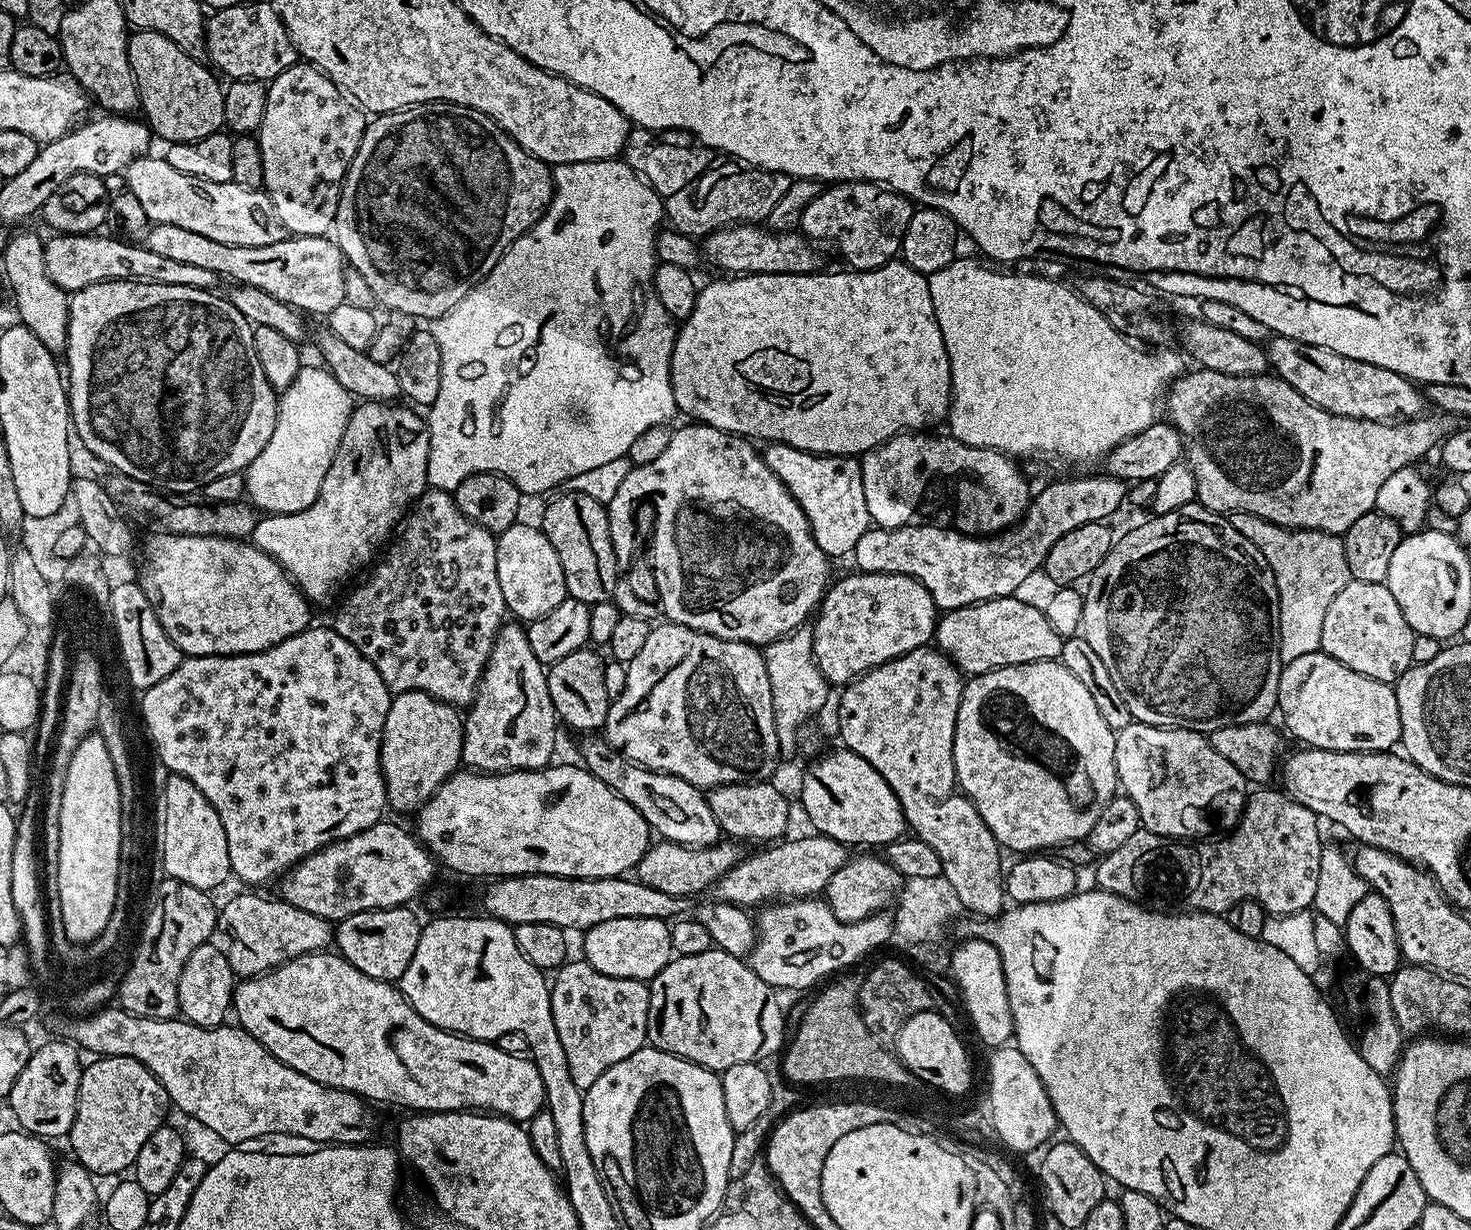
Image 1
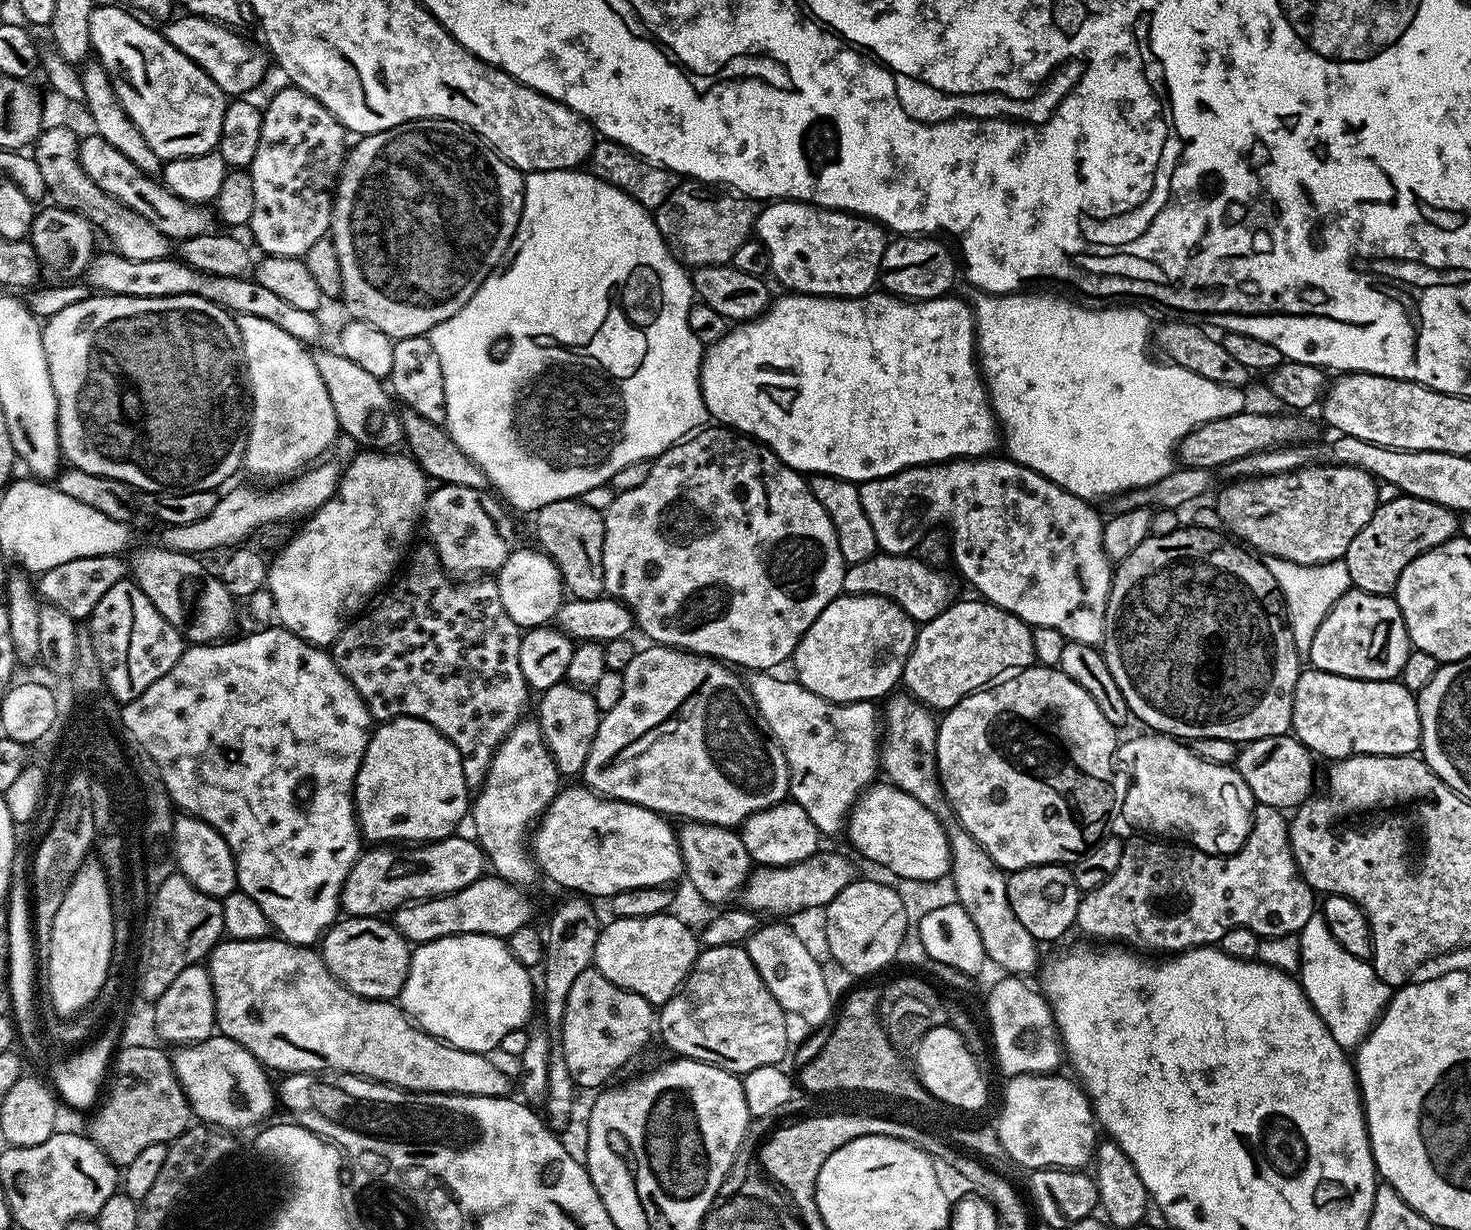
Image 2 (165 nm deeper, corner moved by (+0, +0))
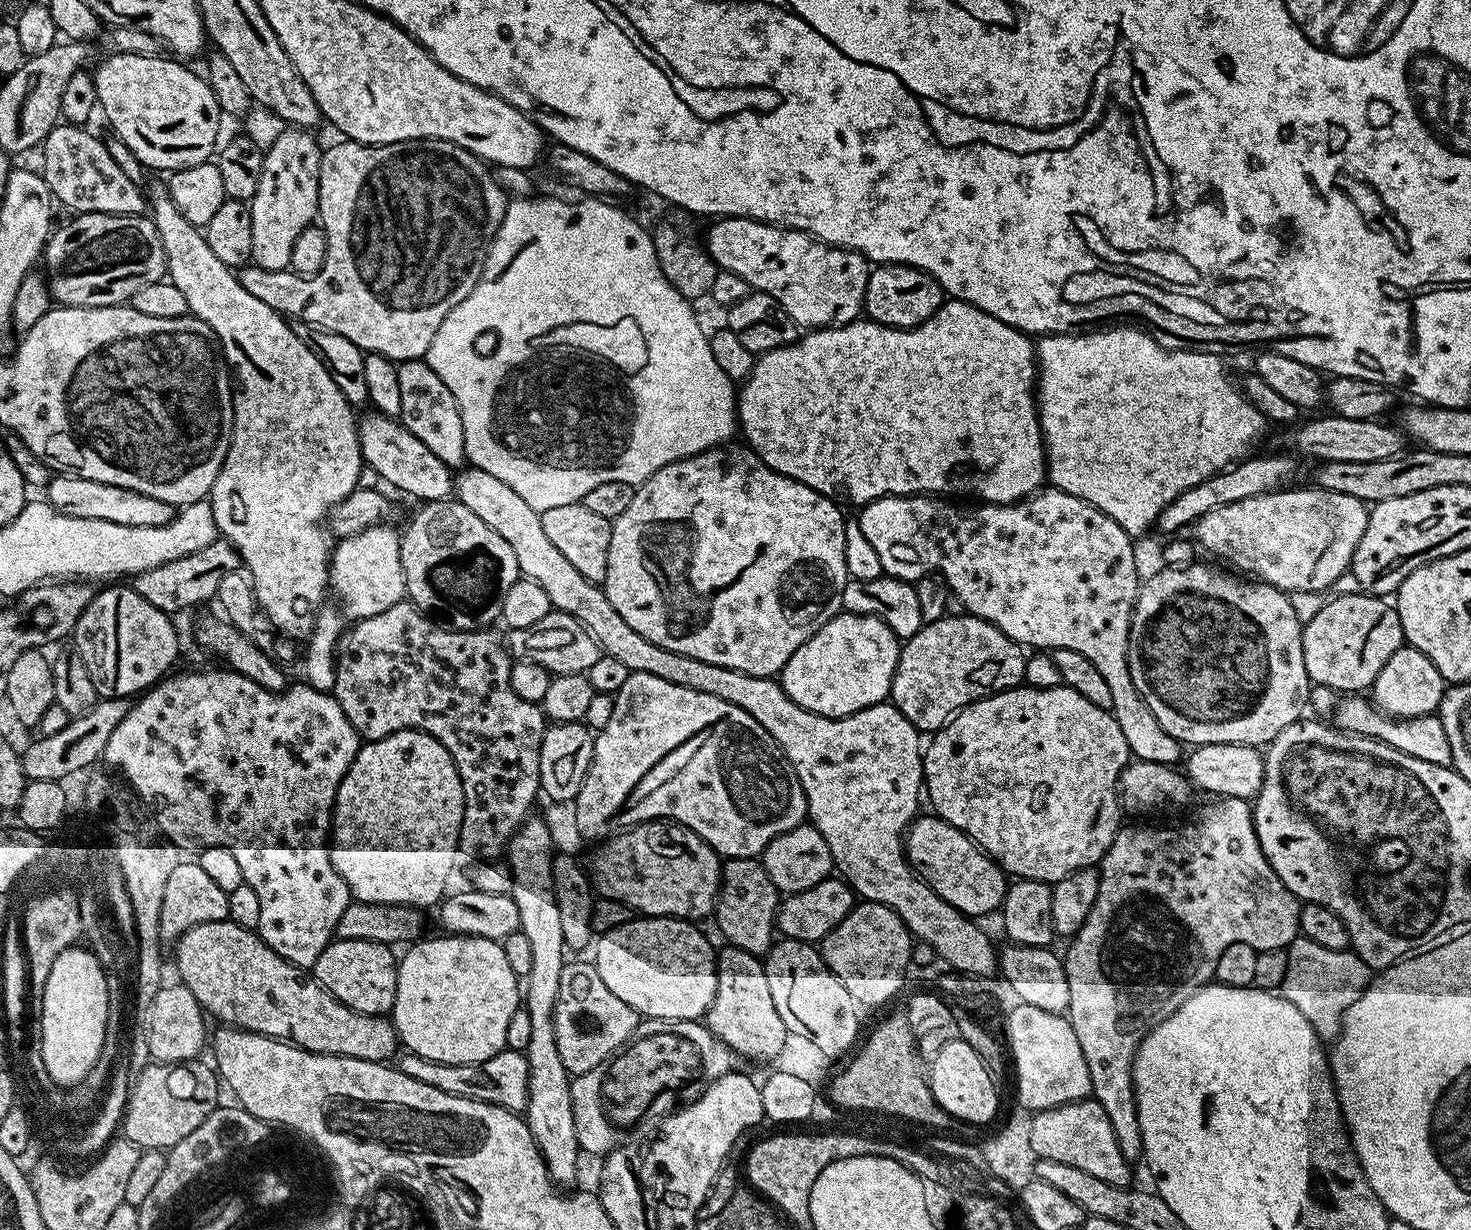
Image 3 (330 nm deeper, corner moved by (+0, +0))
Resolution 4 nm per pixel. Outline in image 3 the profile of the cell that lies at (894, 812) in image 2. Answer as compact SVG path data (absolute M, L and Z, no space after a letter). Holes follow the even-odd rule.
M935 814L917 815L904 837L904 854L908 863L950 906L969 918L981 918L1001 907L1008 892L1006 873L984 849L962 830L950 826Z

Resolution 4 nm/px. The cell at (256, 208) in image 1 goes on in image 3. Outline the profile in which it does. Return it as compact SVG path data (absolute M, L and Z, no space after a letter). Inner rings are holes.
M57 123L42 145L42 175L50 186L53 201L65 204L69 213L109 212L115 216L138 216L145 211L146 196L141 186L126 178L125 171L110 158L105 141L84 126Z

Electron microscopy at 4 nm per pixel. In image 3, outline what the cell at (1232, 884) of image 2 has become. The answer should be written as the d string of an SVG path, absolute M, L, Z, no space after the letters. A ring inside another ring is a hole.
M1225 796L1215 801L1213 808L1208 808L1204 812L1201 820L1196 820L1193 824L1184 824L1181 828L1127 828L1121 827L1117 831L1116 837L1113 838L1112 844L1108 847L1108 853L1104 855L1103 860L1098 865L1100 873L1100 885L1098 886L1098 898L1094 898L1094 906L1090 910L1090 914L1086 914L1086 922L1076 931L1076 935L1071 937L1068 948L1068 956L1063 957L1064 969L1066 970L1066 982L1070 982L1070 1006L1066 1013L1068 1021L1074 1026L1074 1034L1078 1038L1078 1046L1082 1046L1082 1058L1086 1058L1086 1067L1090 1070L1090 1086L1092 1087L1091 1099L1097 1100L1102 1106L1102 1110L1106 1110L1106 1118L1110 1118L1110 1130L1114 1130L1114 1138L1118 1142L1118 1150L1122 1150L1122 1154L1130 1162L1136 1162L1144 1155L1144 1139L1142 1138L1142 1130L1138 1126L1138 1110L1136 1109L1136 1091L1132 1085L1132 1063L1136 1057L1138 1046L1144 1041L1145 1034L1154 1026L1158 1026L1170 1014L1174 1014L1174 1010L1178 1010L1178 1006L1182 1006L1182 1002L1186 1002L1186 998L1190 998L1196 993L1197 988L1202 988L1206 984L1213 983L1216 967L1218 966L1218 958L1222 958L1224 953L1230 946L1234 946L1234 942L1246 942L1246 946L1254 946L1257 952L1265 952L1266 950L1274 950L1275 948L1287 949L1288 945L1296 939L1300 930L1300 910L1301 901L1296 896L1286 890L1286 886L1282 882L1282 878L1278 878L1278 874L1274 874L1274 870L1270 866L1270 862L1262 854L1262 846L1256 837L1256 828L1252 824L1252 804L1242 798L1234 798L1233 796Z

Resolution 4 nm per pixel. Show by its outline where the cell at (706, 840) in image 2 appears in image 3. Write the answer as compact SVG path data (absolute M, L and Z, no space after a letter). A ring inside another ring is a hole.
M733 856L722 864L720 895L716 897L714 921L731 947L763 958L774 943L776 909L780 907L781 899L781 893L777 892L774 882L770 882L770 874L766 874L759 859Z

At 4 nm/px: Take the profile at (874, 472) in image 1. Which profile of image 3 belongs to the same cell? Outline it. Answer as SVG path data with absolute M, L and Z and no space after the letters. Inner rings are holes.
M1051 486L1045 487L1043 490L1037 490L1032 495L1024 497L1023 500L1016 501L1015 504L986 504L980 502L975 505L977 508L968 508L965 512L959 512L956 507L948 504L951 503L941 502L932 494L917 494L915 496L883 496L877 500L871 500L869 504L863 505L859 509L858 519L862 534L866 534L870 546L874 546L885 573L893 576L896 580L915 582L922 579L923 576L937 572L951 589L951 595L955 599L960 599L968 607L965 609L971 615L981 616L984 620L989 620L994 626L998 626L998 630L1002 630L1017 644L1027 646L1032 650L1065 648L1066 650L1078 650L1082 654L1086 654L1086 658L1090 658L1090 662L1094 662L1094 667L1101 672L1102 678L1106 678L1106 686L1110 686L1110 698L1112 699L1110 711L1115 716L1118 727L1122 729L1122 738L1126 738L1129 753L1136 760L1169 766L1179 765L1179 760L1180 763L1182 760L1180 741L1175 740L1170 734L1166 734L1166 730L1162 730L1158 718L1154 718L1154 714L1148 709L1146 702L1138 694L1138 690L1132 685L1132 679L1130 678L1128 639L1130 638L1130 626L1132 625L1132 611L1136 608L1136 595L1140 592L1142 583L1142 576L1136 573L1136 552L1132 549L1133 537L1129 536L1126 530L1122 530L1122 526L1118 526L1118 522L1114 522L1114 518L1102 514L1102 510L1098 510L1093 504L1087 504L1084 500L1074 498L1070 494L1061 492L1059 488Z

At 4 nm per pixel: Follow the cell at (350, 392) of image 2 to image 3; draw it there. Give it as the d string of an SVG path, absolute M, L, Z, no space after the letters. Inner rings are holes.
M368 410L358 420L360 433L360 455L370 469L373 468L388 484L393 484L400 492L408 496L417 496L420 502L446 500L454 492L454 472L438 454L426 450L410 430L406 430L399 419L384 416L381 412Z

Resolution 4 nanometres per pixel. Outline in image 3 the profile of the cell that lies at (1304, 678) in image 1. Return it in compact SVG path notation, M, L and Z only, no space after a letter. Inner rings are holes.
M1352 694L1336 708L1335 727L1342 732L1353 732L1359 736L1369 736L1381 740L1394 750L1402 750L1402 754L1410 754L1410 758L1422 758L1422 762L1434 762L1438 766L1449 766L1452 763L1450 742L1446 739L1446 730L1442 730L1439 715L1415 716L1409 720L1393 718L1381 712L1375 703L1369 702L1360 694Z

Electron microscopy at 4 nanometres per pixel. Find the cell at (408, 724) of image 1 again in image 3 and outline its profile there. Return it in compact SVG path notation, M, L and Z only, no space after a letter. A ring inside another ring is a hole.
M407 728L381 740L361 743L350 770L338 786L328 853L334 870L342 874L352 891L353 901L432 910L449 891L448 879L460 848L463 817L464 795L454 758L450 758L438 738L417 728Z

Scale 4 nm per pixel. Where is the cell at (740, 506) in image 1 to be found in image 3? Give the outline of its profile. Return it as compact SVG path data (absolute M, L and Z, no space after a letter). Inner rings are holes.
M736 443L718 444L684 460L675 460L673 464L662 466L637 487L629 508L612 521L610 554L606 558L606 578L602 587L606 598L610 598L610 606L614 606L614 610L618 610L618 614L622 614L622 618L626 618L626 622L650 643L674 650L674 654L698 658L698 662L712 662L714 666L726 666L751 676L775 677L802 642L842 611L842 590L850 579L846 570L846 516L840 513L841 505L833 497L823 496L794 478L778 474L766 466L766 462L762 462L759 454L747 443Z

